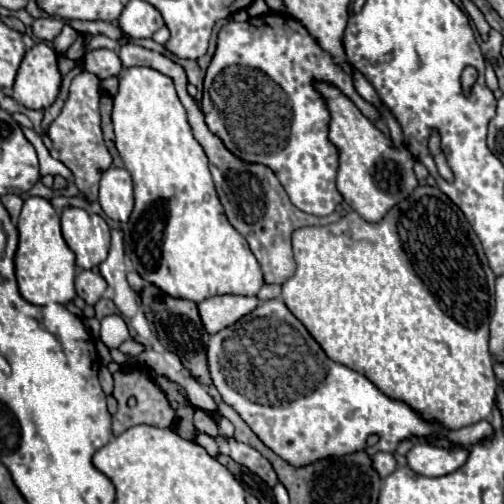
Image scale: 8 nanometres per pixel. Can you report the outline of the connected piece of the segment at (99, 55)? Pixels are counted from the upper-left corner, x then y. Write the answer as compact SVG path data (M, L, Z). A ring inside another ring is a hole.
M90 50L84 58L86 70L96 74L100 80L118 76L122 70L122 60L114 50Z

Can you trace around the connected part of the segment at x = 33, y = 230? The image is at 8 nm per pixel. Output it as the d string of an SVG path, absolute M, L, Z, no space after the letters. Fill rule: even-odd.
M30 196L24 202L22 214L18 218L18 232L20 232L20 242L14 262L16 262L16 278L20 294L30 304L40 304L40 306L50 302L58 304L72 302L76 296L74 290L76 264L74 264L74 254L64 242L60 232L60 214L52 208L52 204L46 198Z

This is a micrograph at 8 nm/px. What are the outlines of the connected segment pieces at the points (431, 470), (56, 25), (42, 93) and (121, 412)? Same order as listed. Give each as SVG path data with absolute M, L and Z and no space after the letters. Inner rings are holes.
M418 442L414 444L408 454L408 466L422 476L444 476L450 474L454 470L458 470L468 458L468 450L464 448L440 448L440 446L432 446L426 442Z
M38 18L32 24L32 32L34 32L34 36L38 36L44 42L52 42L62 32L62 26L64 26L64 20L58 20L58 18Z
M44 42L26 50L16 74L12 98L26 108L48 108L60 92L56 52Z
M140 364L134 366L134 368L128 368L128 370L114 372L114 392L112 394L118 400L118 412L112 416L114 436L118 436L124 430L128 430L132 426L138 426L138 424L148 424L148 426L158 426L158 428L172 428L176 410L170 406L164 390L154 382L154 378ZM130 396L134 396L138 400L138 404L134 408L128 408L128 404L126 404L126 400Z

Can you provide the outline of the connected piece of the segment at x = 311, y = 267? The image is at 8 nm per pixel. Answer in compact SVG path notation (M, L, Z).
M418 186L406 200L390 208L380 222L366 222L356 212L348 212L344 218L328 226L298 228L292 234L292 248L296 272L282 284L282 300L288 306L288 310L308 328L308 332L322 346L328 358L364 374L386 396L406 402L410 408L420 412L420 416L424 416L426 420L436 420L444 424L448 430L458 430L480 420L488 420L492 416L496 398L496 374L492 370L492 356L488 352L488 324L494 314L492 286L496 276L488 264L482 242L474 234L462 210L456 204L452 204L452 200L446 194L442 194L436 186Z

